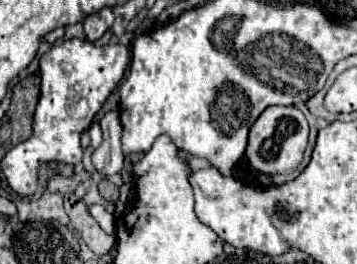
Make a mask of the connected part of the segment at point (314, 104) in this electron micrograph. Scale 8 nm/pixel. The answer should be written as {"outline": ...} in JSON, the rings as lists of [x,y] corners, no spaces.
{"outline":[[[325,90],[317,92],[317,94],[315,94],[313,98],[309,98],[305,104],[307,104],[307,108],[309,108],[309,112],[311,112],[311,114],[321,116],[321,118],[325,118],[325,120],[333,122],[333,120],[337,120],[337,114],[331,114],[331,112],[327,112],[327,110],[323,108],[323,96],[325,96]]]}

